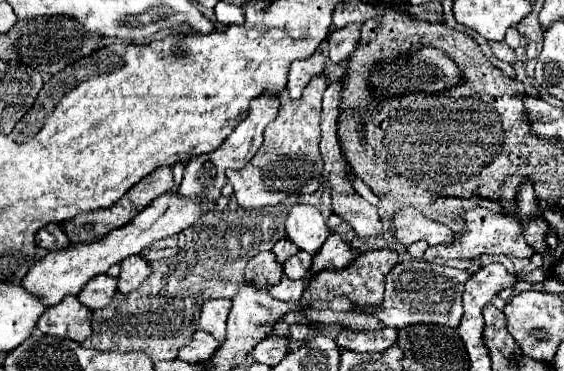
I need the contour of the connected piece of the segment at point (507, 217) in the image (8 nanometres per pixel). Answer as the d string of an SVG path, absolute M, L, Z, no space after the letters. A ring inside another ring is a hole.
M525 180L523 184L519 184L519 190L517 190L517 196L513 202L515 202L513 214L509 210L493 212L493 210L487 210L483 206L475 206L475 208L467 210L463 214L463 222L467 226L467 232L455 234L451 244L429 247L424 253L424 259L463 258L465 260L467 258L467 260L473 260L473 258L479 258L483 254L505 254L505 256L515 256L515 258L531 258L533 248L527 244L523 230L529 224L529 220L541 216L541 206L539 206L539 200L535 198L535 190L533 190L531 180Z

